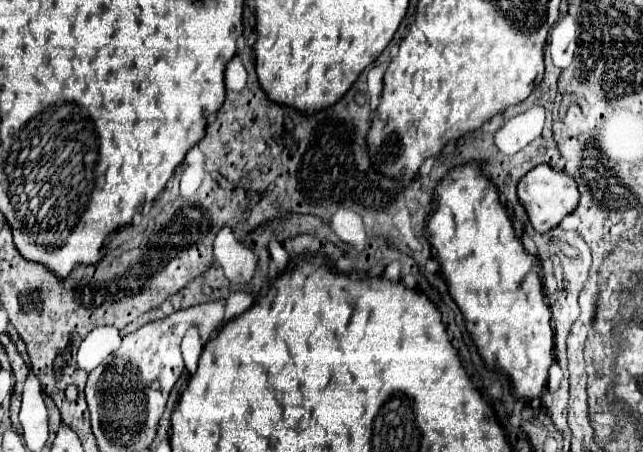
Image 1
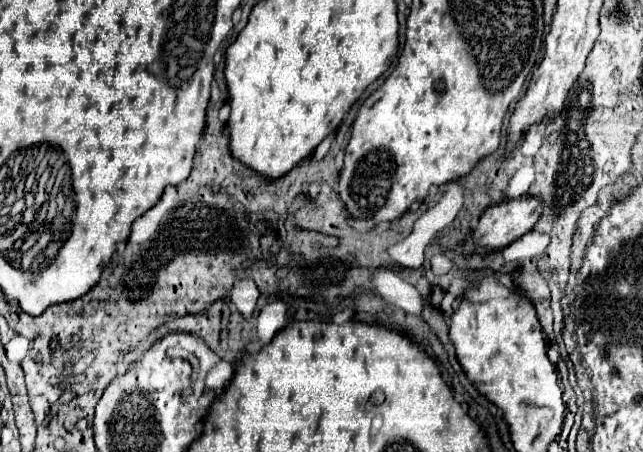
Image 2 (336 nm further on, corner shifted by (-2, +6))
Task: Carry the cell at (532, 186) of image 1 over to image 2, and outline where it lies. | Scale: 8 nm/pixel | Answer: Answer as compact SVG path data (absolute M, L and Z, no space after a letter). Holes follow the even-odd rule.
M526 195L496 203L480 217L478 227L472 231L472 239L478 247L500 251L532 229L540 217L540 209L544 209L540 201Z

